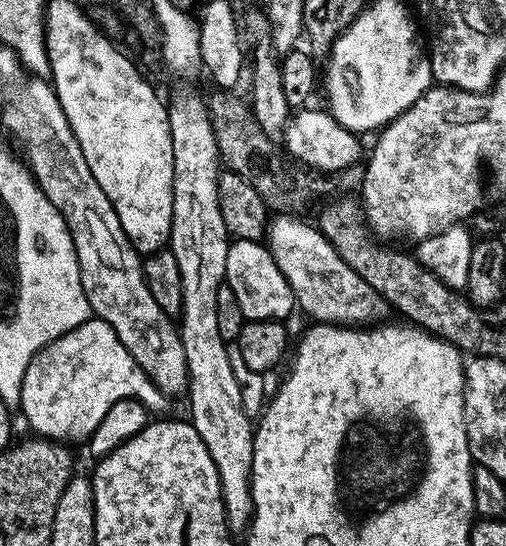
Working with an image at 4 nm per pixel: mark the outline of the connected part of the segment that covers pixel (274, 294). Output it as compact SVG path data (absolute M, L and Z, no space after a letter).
M236 239L227 252L227 268L225 269L225 285L235 292L239 299L239 308L247 322L255 320L285 320L295 310L291 284L287 284L287 276L279 272L279 264L271 256L268 245L251 240Z

